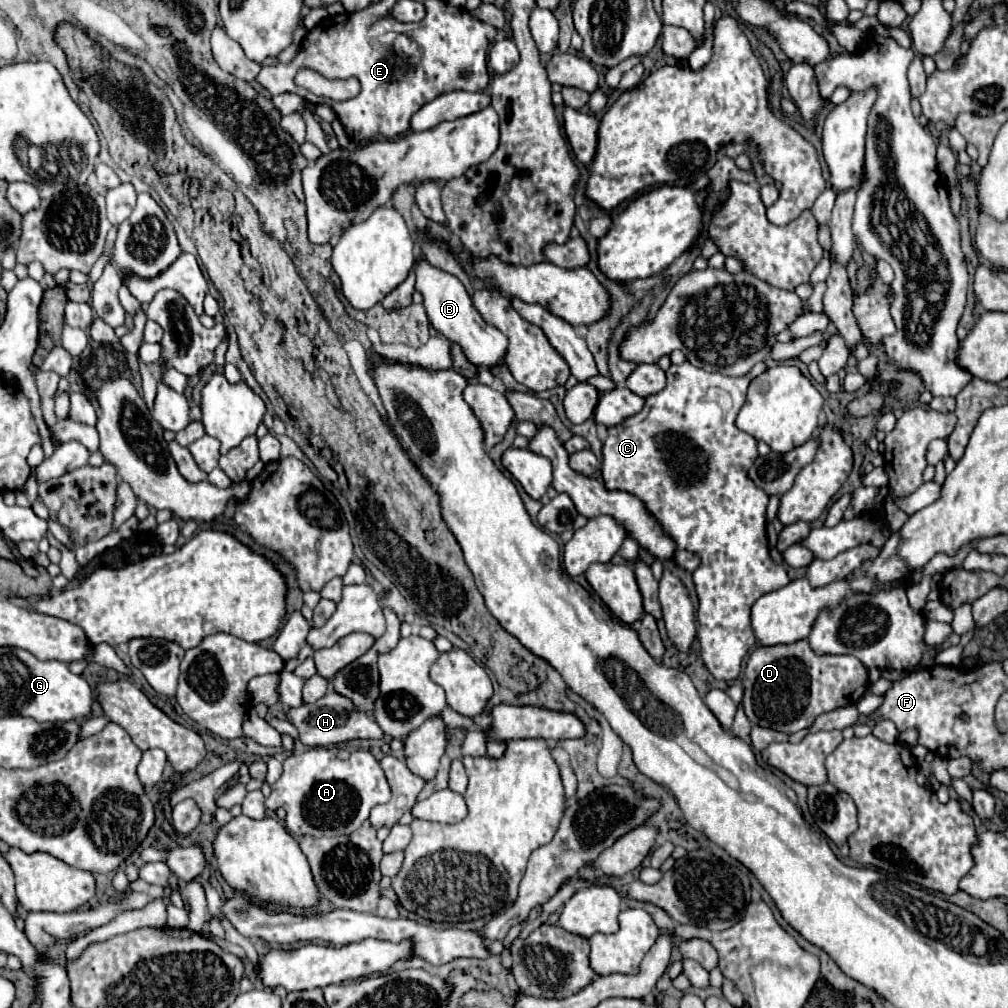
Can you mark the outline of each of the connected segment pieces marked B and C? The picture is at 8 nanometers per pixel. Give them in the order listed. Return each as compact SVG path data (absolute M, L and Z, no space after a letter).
M419 259L415 263L415 275L417 275L415 289L423 295L423 305L425 305L431 325L441 335L445 335L449 341L459 343L463 353L467 355L467 359L471 363L475 363L477 367L481 367L481 365L491 367L491 365L501 363L505 349L507 349L507 337L497 327L485 323L485 319L473 307L473 301L471 301L469 293L465 291L463 283L457 277L449 275L447 271L433 267L427 259Z
M689 361L681 363L681 365L671 365L667 369L667 385L663 391L651 395L645 399L645 407L629 417L625 423L621 425L615 425L615 427L609 427L609 437L607 441L603 443L603 481L607 485L607 489L619 489L619 491L627 491L635 497L639 497L647 511L657 519L657 523L663 527L663 533L667 537L671 537L677 545L677 549L687 549L687 551L693 551L699 555L701 559L701 565L693 571L693 583L695 583L695 589L697 589L697 597L699 597L699 611L697 611L697 619L699 619L699 641L701 641L701 657L703 657L703 663L705 667L711 671L711 675L715 679L735 679L741 671L741 661L743 657L749 653L751 647L757 645L757 639L753 635L753 629L751 629L751 621L749 621L749 613L751 613L751 607L753 603L763 597L765 593L771 593L771 591L777 591L781 587L785 587L791 579L787 575L787 571L783 569L783 565L777 565L771 561L769 557L769 539L767 539L767 521L765 521L765 507L767 507L767 493L763 489L759 489L749 477L747 477L747 469L753 465L753 461L757 459L757 439L739 431L735 427L735 413L741 409L741 405L745 403L745 397L747 397L747 387L749 383L767 371L767 365L765 363L757 363L747 375L743 377L727 377L727 375L721 375L721 373L709 373L709 371L703 371L695 365L691 365Z

